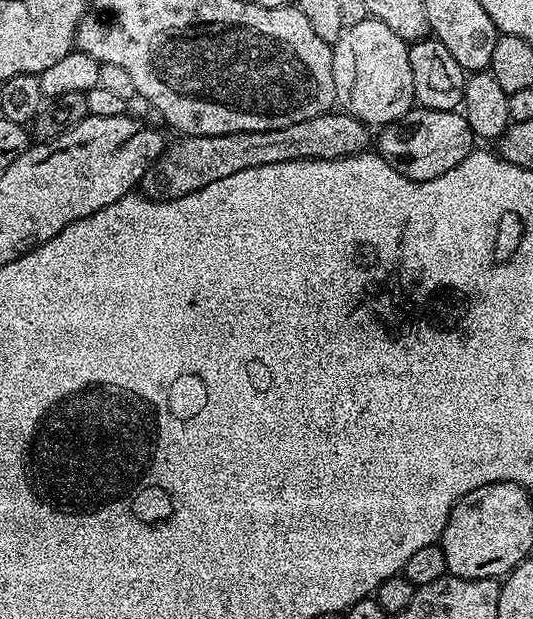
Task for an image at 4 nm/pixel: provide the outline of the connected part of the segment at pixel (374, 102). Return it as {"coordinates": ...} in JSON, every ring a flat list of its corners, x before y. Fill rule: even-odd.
{"coordinates":[[371,16,341,34,332,46,337,105,371,126,391,125,413,109,415,98,409,43]]}

